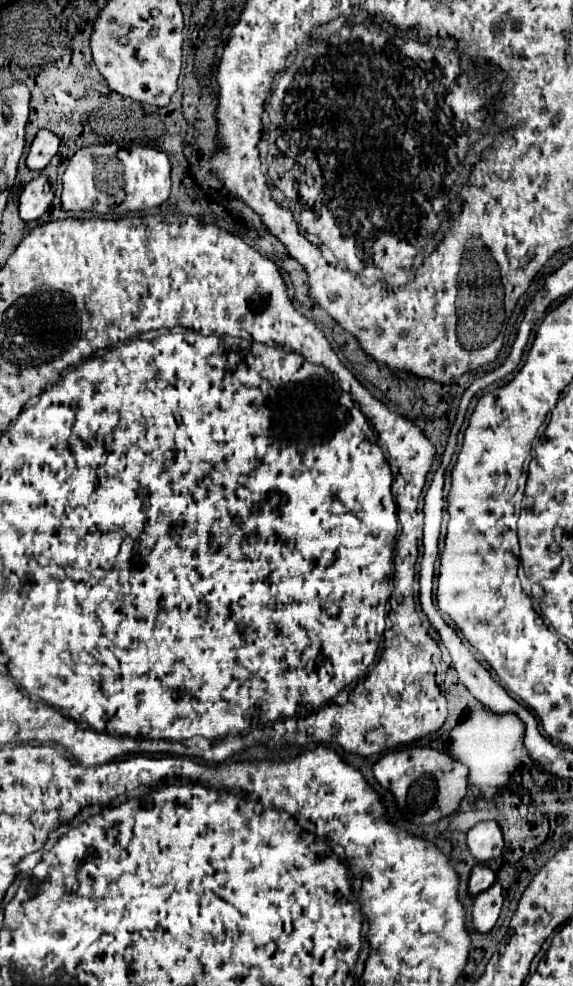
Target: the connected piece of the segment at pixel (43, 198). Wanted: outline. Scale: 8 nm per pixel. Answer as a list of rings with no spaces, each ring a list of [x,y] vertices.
[[[39,176],[35,180],[31,180],[19,194],[19,216],[23,222],[31,222],[31,220],[39,220],[43,216],[43,212],[51,206],[53,194],[45,192],[45,184],[47,178]]]

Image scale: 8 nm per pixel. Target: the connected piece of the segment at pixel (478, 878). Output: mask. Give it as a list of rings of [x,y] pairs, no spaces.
[[[477,864],[477,866],[471,870],[469,888],[467,888],[469,896],[477,896],[477,894],[485,892],[491,884],[495,884],[495,880],[497,880],[497,878],[495,878],[495,872],[493,872],[491,868]]]

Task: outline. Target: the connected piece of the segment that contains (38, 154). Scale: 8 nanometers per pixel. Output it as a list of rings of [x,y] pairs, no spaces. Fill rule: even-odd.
[[[39,130],[27,156],[27,168],[43,170],[51,162],[51,158],[57,154],[57,150],[59,150],[59,138],[49,130]]]

